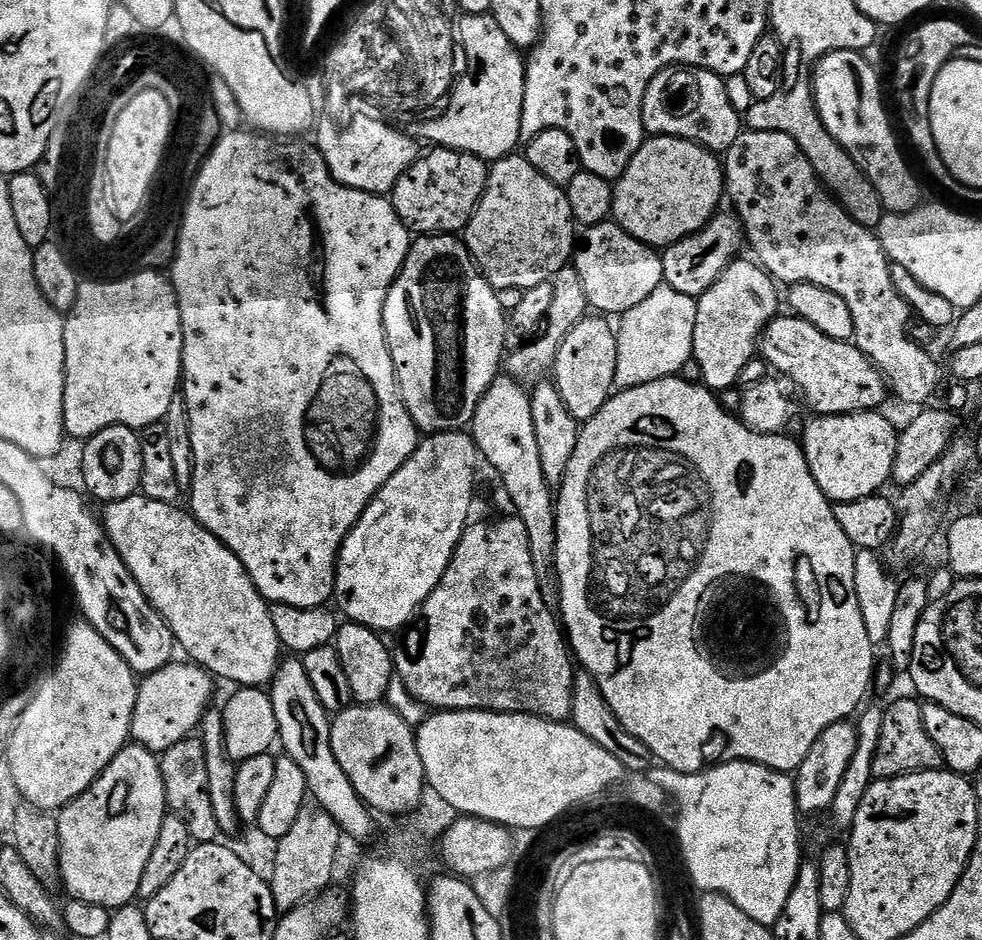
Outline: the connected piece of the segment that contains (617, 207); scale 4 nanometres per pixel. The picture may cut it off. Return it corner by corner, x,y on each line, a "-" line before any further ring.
652,136
615,181
612,216
635,240
663,250
701,232
717,215
716,207
725,196
724,170
717,153
677,136

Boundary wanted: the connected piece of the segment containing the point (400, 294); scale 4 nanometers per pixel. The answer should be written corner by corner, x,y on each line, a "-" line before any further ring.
424,234
413,239
412,249
409,250
406,262
397,274
384,303
384,333
394,362
396,387
400,389
400,399
403,400
410,418
416,423
421,433
459,432
467,429
472,423
478,402
484,397
488,387
496,381
496,377
501,375
502,361
506,356
506,308
500,305
500,300
496,296
499,296
497,289
491,288
487,278
480,273
463,239
452,234

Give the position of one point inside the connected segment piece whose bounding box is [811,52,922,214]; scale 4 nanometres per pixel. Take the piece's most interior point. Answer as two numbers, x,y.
848,99

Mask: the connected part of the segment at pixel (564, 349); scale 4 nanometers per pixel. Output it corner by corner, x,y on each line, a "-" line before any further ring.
596,314
585,316
574,330
570,330
570,334
566,334
566,342
562,342
556,355
554,383
562,402
566,402
566,410
570,410
578,422
594,418
594,414
608,404
608,397
616,388
616,334
613,325
607,323
611,324

